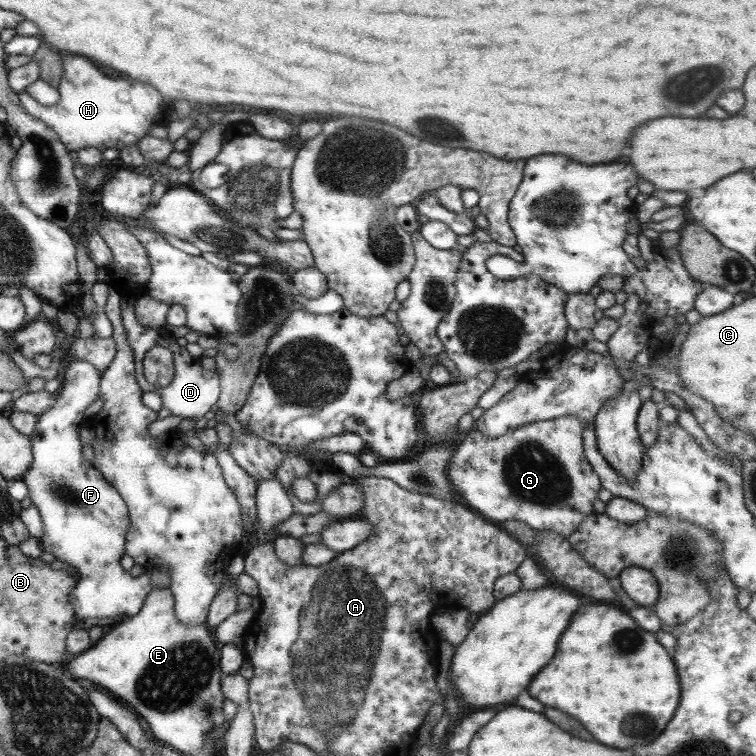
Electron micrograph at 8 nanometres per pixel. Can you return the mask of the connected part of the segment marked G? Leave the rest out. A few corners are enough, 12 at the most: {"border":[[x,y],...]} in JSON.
{"border":[[575,416],[497,437],[445,468],[466,507],[567,538],[601,488]]}

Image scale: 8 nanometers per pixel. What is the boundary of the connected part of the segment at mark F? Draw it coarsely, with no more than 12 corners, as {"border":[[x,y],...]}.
{"border":[[72,361],[21,476],[43,552],[75,568],[75,620],[135,616],[130,520],[82,456],[99,371]]}

